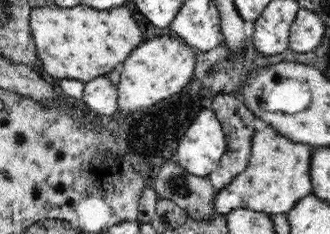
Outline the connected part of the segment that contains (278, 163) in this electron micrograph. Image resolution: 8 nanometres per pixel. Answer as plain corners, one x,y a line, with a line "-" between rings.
271,126
256,131
252,137
248,166
228,186
215,190
212,205
215,212
227,215
242,208
252,212
286,214
305,196
313,194
310,176
311,145
291,141

